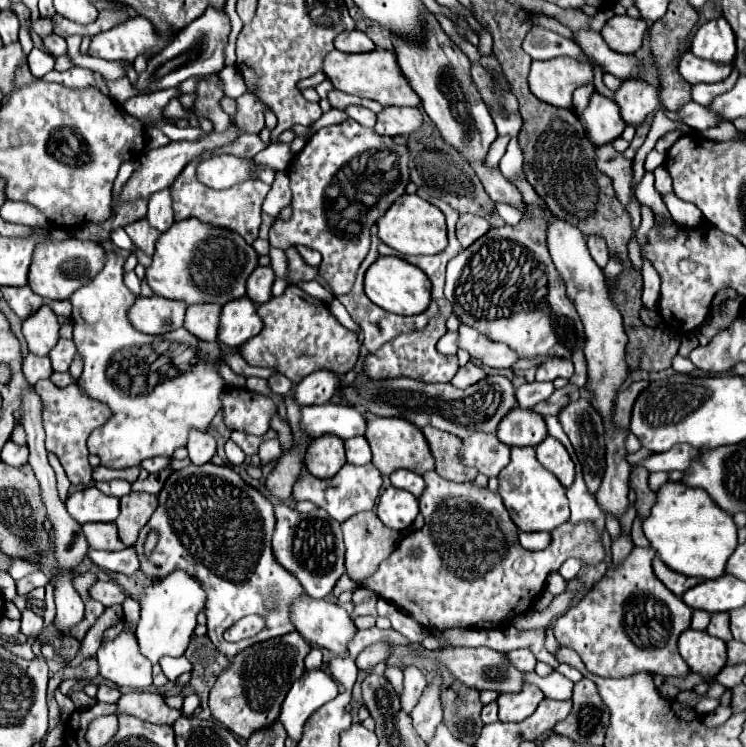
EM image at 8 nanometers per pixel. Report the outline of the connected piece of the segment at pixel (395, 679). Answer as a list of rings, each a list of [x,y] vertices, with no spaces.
[[[387,665],[387,667],[385,667],[385,677],[387,677],[387,681],[393,685],[393,689],[395,689],[397,693],[401,693],[401,689],[403,689],[403,671],[401,671],[399,667]]]

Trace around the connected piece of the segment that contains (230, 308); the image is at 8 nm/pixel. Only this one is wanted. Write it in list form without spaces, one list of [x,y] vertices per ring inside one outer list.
[[[241,297],[235,299],[221,309],[219,329],[217,329],[217,341],[225,347],[241,347],[247,339],[255,337],[263,329],[263,323],[257,315],[255,303],[251,299]]]

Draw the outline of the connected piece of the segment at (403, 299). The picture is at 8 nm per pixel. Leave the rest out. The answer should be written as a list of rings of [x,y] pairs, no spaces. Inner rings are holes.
[[[379,257],[365,273],[365,293],[375,305],[395,315],[417,315],[431,303],[431,283],[427,275],[401,257]]]

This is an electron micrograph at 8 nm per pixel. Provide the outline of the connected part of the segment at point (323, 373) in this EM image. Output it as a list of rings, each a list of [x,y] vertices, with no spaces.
[[[319,369],[317,373],[307,375],[299,385],[293,389],[293,397],[299,405],[323,405],[327,403],[339,387],[339,373]]]

